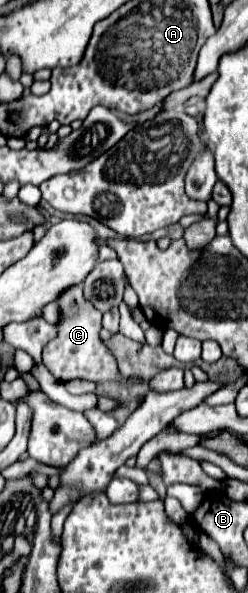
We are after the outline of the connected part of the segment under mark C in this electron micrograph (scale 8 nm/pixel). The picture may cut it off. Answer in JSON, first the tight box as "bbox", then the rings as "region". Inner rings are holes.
{"bbox":[43,285,125,381],"region":[[[73,285],[65,289],[57,297],[59,305],[59,323],[57,323],[57,337],[51,339],[43,347],[43,363],[45,367],[59,379],[59,381],[71,381],[71,379],[87,379],[87,381],[125,381],[119,375],[117,359],[111,353],[111,349],[105,345],[105,341],[99,337],[101,331],[101,317],[103,313],[91,305],[91,301],[85,299],[83,287]],[[71,301],[79,301],[79,305],[71,305]]]}

